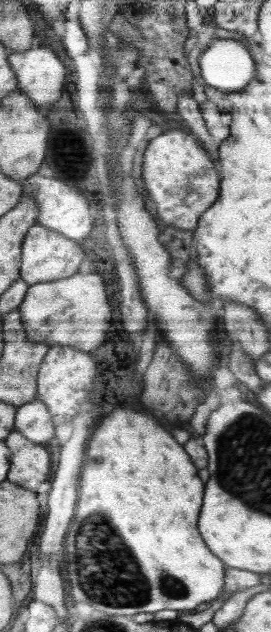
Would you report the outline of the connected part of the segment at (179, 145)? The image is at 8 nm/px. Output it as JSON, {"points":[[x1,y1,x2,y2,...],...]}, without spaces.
{"points":[[172,129,152,139,142,169,145,197,156,204,156,215,168,226,194,231,200,215,218,199,220,177,218,168,194,134]]}

